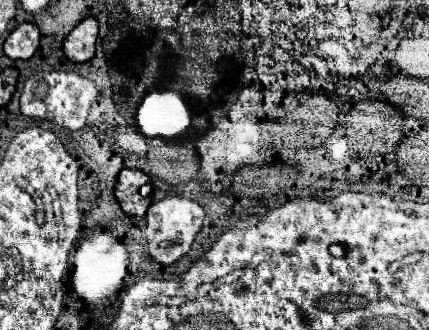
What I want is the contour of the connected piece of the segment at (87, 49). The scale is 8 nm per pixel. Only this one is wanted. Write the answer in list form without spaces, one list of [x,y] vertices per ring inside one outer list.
[[[96,18],[82,20],[64,40],[64,54],[70,62],[88,62],[94,58],[96,48],[96,36],[98,36],[98,22]]]

